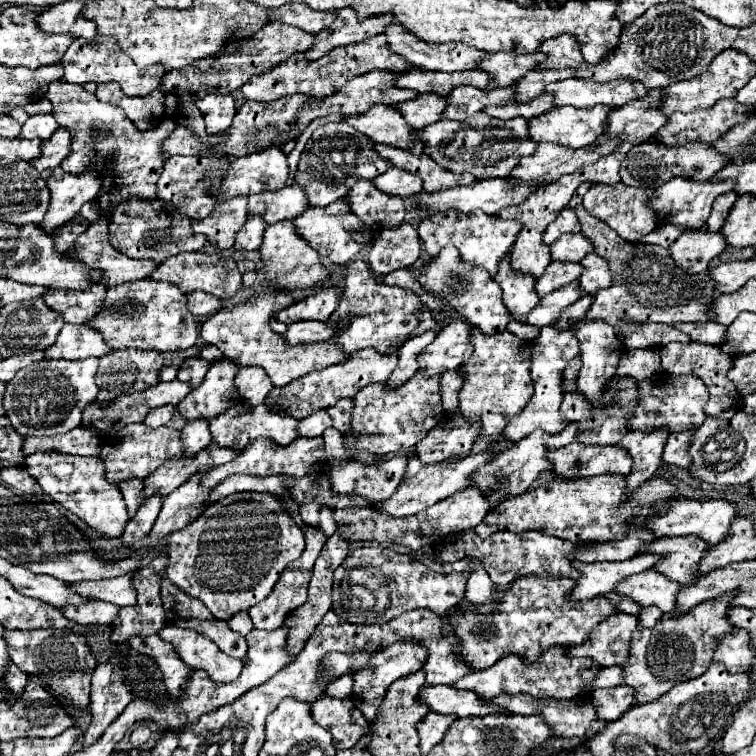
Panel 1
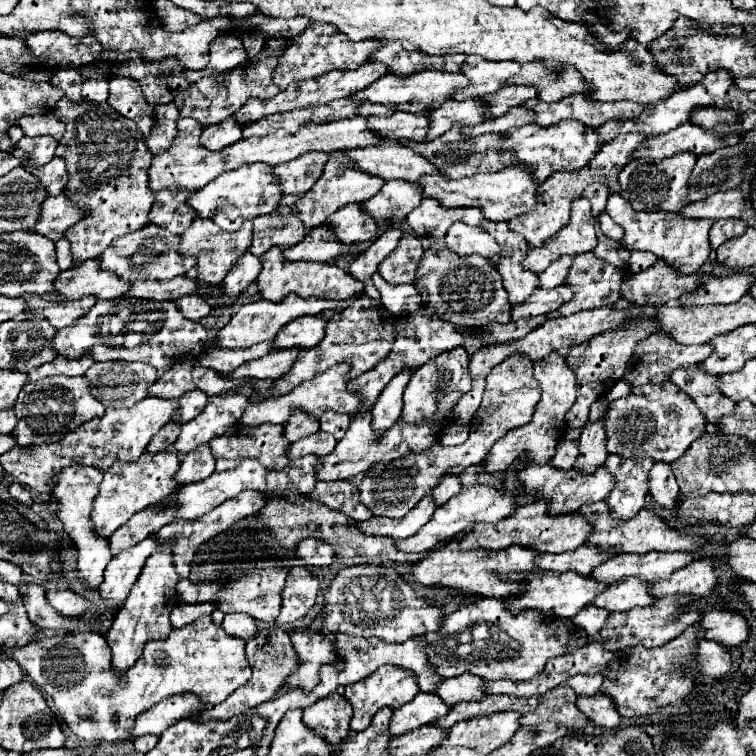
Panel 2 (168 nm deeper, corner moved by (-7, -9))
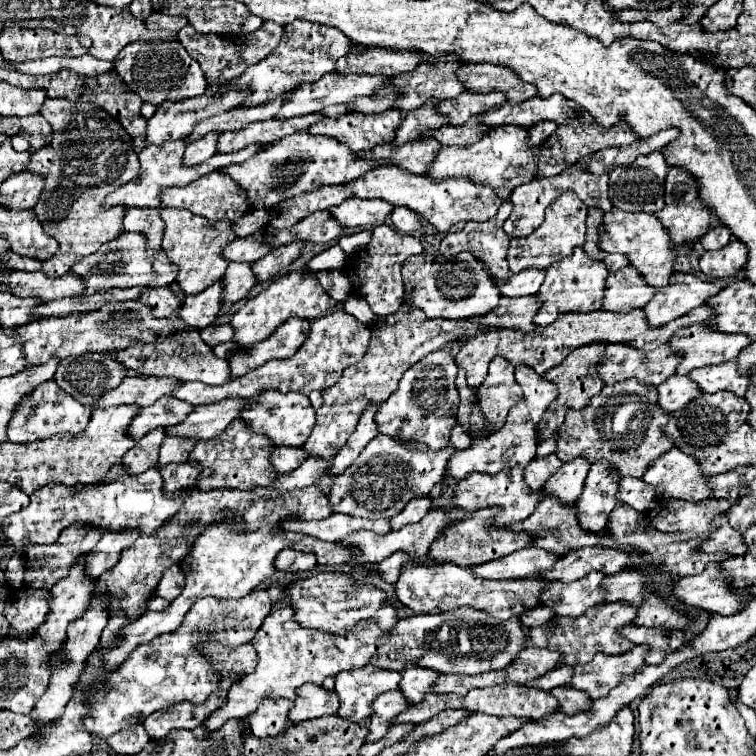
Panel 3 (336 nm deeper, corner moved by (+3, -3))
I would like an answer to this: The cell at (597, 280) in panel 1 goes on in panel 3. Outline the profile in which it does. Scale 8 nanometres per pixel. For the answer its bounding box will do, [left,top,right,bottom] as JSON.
[535,247,609,325]

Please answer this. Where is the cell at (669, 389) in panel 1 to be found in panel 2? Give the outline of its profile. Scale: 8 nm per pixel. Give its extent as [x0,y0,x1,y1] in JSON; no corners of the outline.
[605,383,705,463]

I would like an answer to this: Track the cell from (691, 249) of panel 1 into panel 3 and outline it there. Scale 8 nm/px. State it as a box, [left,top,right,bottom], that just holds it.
[603,265,657,313]

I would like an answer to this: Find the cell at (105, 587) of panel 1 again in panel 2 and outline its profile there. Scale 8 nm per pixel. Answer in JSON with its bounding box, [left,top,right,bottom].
[47,591,89,617]

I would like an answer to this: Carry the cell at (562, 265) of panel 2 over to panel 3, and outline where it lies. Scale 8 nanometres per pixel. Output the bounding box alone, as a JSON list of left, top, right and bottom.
[497,269,545,297]

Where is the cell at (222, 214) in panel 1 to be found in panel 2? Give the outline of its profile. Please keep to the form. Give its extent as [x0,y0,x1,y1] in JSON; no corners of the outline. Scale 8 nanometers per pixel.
[179,217,251,285]

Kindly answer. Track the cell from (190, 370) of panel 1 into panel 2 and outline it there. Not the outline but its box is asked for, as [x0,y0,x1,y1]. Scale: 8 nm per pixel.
[171,391,207,423]

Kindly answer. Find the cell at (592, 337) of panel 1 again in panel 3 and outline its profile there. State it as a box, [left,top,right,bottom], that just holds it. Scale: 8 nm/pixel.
[545,457,589,503]

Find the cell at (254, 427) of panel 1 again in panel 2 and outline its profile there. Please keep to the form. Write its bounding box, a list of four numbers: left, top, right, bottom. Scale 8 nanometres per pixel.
[209,423,289,471]

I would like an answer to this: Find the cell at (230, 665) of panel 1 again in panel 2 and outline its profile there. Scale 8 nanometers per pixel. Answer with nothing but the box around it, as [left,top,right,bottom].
[3,615,251,741]

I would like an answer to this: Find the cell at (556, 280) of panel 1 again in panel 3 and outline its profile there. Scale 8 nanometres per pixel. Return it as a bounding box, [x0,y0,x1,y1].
[473,295,541,331]

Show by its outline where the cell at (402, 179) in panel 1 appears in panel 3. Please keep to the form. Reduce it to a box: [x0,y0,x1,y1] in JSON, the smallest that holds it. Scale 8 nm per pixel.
[331,197,393,227]

